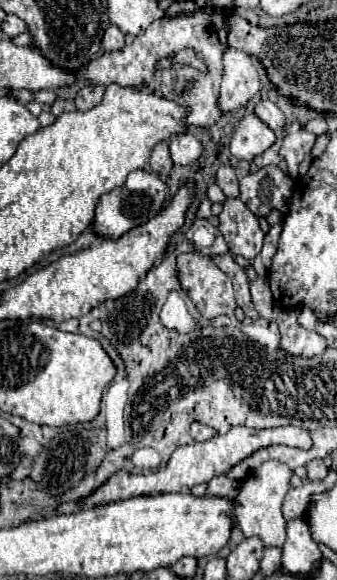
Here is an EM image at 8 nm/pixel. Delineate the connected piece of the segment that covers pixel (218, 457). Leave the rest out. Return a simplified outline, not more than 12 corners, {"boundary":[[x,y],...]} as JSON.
{"boundary":[[236,426],[174,450],[152,474],[116,472],[84,502],[180,492],[260,448],[308,450],[300,426]]}

